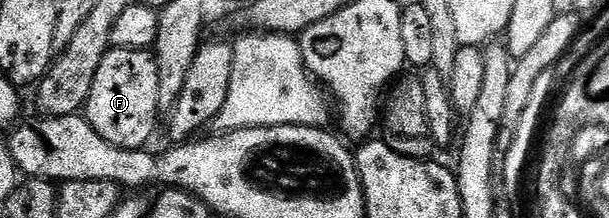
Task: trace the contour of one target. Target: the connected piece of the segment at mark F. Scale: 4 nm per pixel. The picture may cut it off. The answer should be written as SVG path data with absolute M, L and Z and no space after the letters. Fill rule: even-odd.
M108 49L105 59L101 59L101 67L97 67L97 75L93 79L93 87L85 106L85 116L100 135L109 139L109 143L122 149L144 148L155 129L155 120L160 120L161 117L157 99L157 63L154 56L146 49Z

